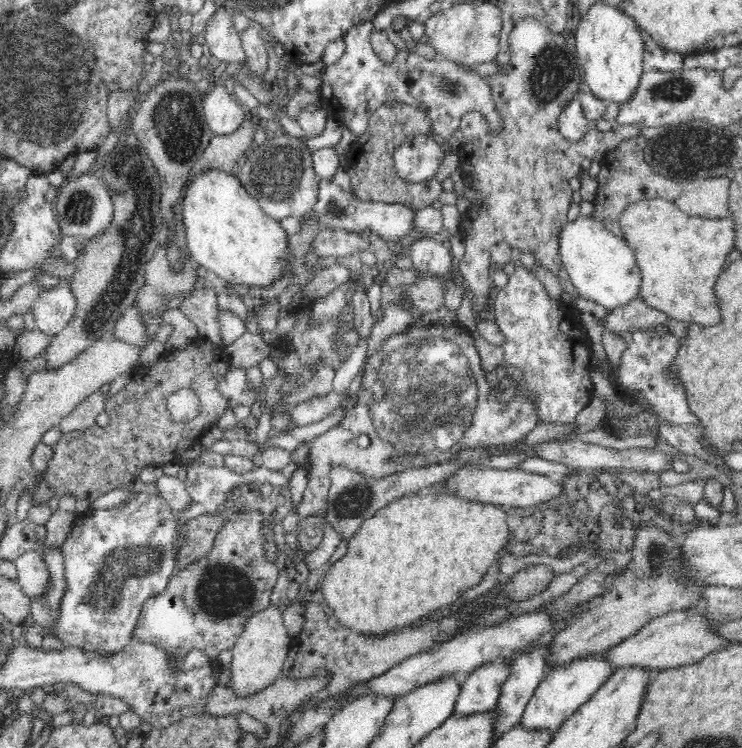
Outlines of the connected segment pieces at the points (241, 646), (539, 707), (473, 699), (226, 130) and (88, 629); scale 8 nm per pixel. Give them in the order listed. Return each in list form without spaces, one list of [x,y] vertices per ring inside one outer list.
[[[274,606],[256,611],[247,618],[242,634],[239,634],[234,646],[230,664],[230,684],[236,696],[253,695],[255,692],[270,686],[282,673],[283,662],[288,660],[292,638],[283,623],[283,612]]]
[[[602,655],[578,658],[578,661],[548,670],[542,682],[535,688],[532,698],[527,702],[519,726],[528,730],[557,731],[562,723],[566,722],[568,717],[574,714],[612,674],[614,674],[613,668]]]
[[[496,659],[464,675],[452,715],[466,717],[468,714],[486,713],[488,710],[493,710],[510,668],[510,663],[505,664]]]
[[[212,85],[202,101],[203,113],[214,135],[232,134],[249,114],[242,103],[234,96],[228,85]]]
[[[137,493],[132,500],[118,503],[110,510],[90,509],[78,515],[60,547],[65,564],[65,593],[59,602],[56,624],[48,630],[54,638],[86,654],[114,655],[129,647],[143,604],[164,590],[174,575],[174,546],[182,540],[178,529],[182,524],[176,523],[172,511],[162,496]]]

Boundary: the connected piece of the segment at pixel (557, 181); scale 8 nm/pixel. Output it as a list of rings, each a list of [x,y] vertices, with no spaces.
[[[530,16],[520,19],[510,32],[508,38],[510,60],[506,66],[492,72],[494,82],[495,108],[501,115],[502,130],[500,133],[490,132],[490,125],[486,123],[480,111],[464,114],[459,124],[464,142],[472,143],[470,151],[470,166],[465,173],[466,182],[476,190],[476,206],[470,212],[464,212],[459,222],[459,230],[465,244],[465,253],[458,261],[460,275],[468,283],[474,293],[473,310],[477,313],[483,309],[485,298],[494,290],[488,280],[488,266],[490,261],[490,248],[499,241],[507,242],[510,246],[519,248],[522,252],[532,252],[537,264],[556,275],[563,264],[559,256],[558,234],[566,224],[567,210],[571,203],[573,190],[570,189],[570,180],[580,174],[580,162],[587,156],[594,162],[601,163],[607,153],[615,148],[612,142],[615,122],[608,124],[605,119],[600,120],[598,128],[591,122],[587,133],[579,141],[562,136],[558,130],[558,117],[578,92],[578,84],[582,78],[582,68],[576,66],[576,57],[572,56],[564,36],[553,32],[548,25]]]

